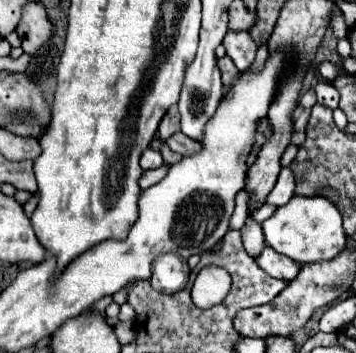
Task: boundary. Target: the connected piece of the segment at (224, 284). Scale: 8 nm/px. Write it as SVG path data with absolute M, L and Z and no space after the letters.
M201 269L195 277L191 299L199 309L219 305L231 291L231 277L225 269Z

